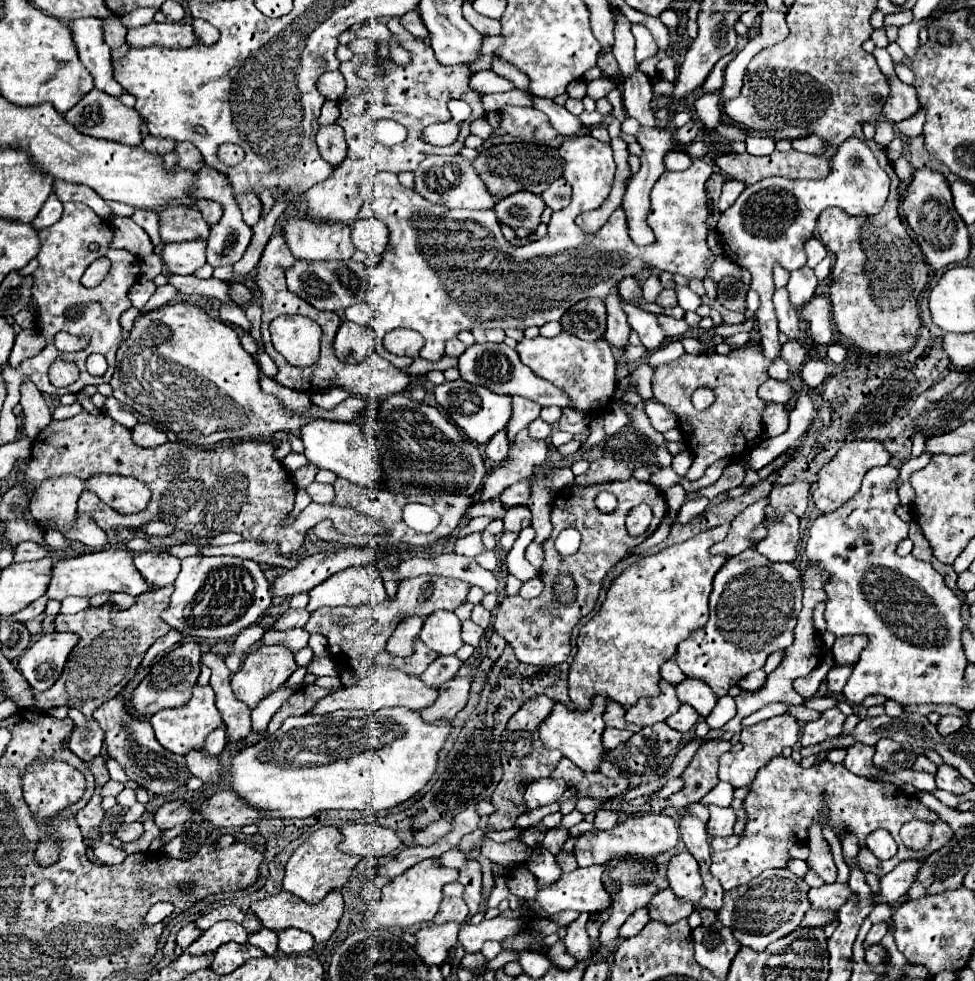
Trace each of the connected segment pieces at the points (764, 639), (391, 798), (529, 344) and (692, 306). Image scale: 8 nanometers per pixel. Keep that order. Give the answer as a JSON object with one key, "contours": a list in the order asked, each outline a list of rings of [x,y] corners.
{"contours":[[[[748,548],[738,556],[732,556],[724,562],[724,566],[714,576],[714,590],[710,594],[710,618],[702,630],[692,632],[688,640],[678,644],[676,662],[680,670],[688,678],[696,678],[706,682],[716,696],[726,696],[730,686],[742,678],[742,674],[750,674],[754,670],[764,668],[766,658],[776,650],[786,650],[794,636],[792,630],[796,626],[796,616],[802,608],[802,576],[794,564],[770,562],[756,548]]],[[[382,708],[380,712],[372,712],[372,714],[364,712],[364,710],[340,710],[340,712],[324,714],[324,716],[314,716],[314,714],[292,716],[292,718],[286,718],[286,722],[280,726],[280,730],[274,734],[274,738],[266,736],[258,744],[248,746],[242,752],[238,752],[232,758],[232,770],[226,778],[230,778],[230,788],[234,792],[238,792],[240,798],[244,798],[250,806],[268,812],[268,816],[272,816],[272,818],[308,818],[322,810],[386,810],[386,808],[394,808],[394,806],[406,802],[408,798],[412,798],[426,786],[426,782],[436,772],[438,752],[442,750],[446,738],[450,736],[450,730],[452,730],[450,720],[426,722],[418,710],[408,710],[408,708]]],[[[562,332],[556,338],[524,338],[516,352],[536,376],[556,384],[560,390],[564,390],[576,404],[576,410],[584,414],[600,416],[606,406],[612,400],[616,378],[614,378],[614,354],[612,346],[602,338],[596,342],[584,342],[568,332]]],[[[676,286],[676,294],[678,294],[678,306],[684,310],[696,310],[702,304],[700,296],[696,296],[690,288]]]]}

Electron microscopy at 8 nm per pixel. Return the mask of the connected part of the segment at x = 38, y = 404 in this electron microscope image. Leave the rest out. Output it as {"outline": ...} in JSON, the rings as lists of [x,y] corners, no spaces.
{"outline":[[[22,384],[22,416],[24,416],[24,434],[28,438],[34,438],[46,424],[50,424],[52,414],[44,402],[44,396],[38,392],[34,384]]]}

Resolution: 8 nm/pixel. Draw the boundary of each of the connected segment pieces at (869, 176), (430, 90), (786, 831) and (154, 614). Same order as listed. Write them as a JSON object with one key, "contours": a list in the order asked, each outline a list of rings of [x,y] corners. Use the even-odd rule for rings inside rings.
{"contours":[[[[852,138],[840,144],[832,172],[824,180],[786,180],[764,178],[752,186],[746,186],[738,200],[722,212],[718,220],[718,234],[724,254],[738,266],[752,272],[752,290],[760,294],[760,308],[756,312],[760,346],[764,354],[774,360],[780,354],[778,342],[778,318],[772,304],[772,268],[780,264],[786,270],[798,270],[806,264],[804,244],[814,236],[818,216],[824,208],[834,206],[834,196],[852,196],[852,216],[874,216],[882,210],[888,198],[890,178],[878,166],[870,148]]],[[[390,18],[388,20],[388,28],[392,32],[392,38],[410,52],[410,64],[406,66],[390,66],[384,74],[384,78],[376,80],[376,82],[366,82],[356,78],[356,69],[360,65],[360,61],[348,60],[340,64],[340,72],[346,78],[346,90],[340,98],[340,118],[338,124],[344,128],[346,132],[346,142],[348,142],[348,154],[344,158],[344,162],[334,168],[332,176],[316,186],[312,186],[306,192],[308,204],[310,204],[310,218],[316,222],[342,222],[342,224],[352,224],[354,218],[358,216],[360,210],[360,194],[358,188],[362,184],[362,180],[368,180],[372,176],[376,176],[382,170],[400,174],[400,172],[416,172],[418,164],[432,154],[458,154],[464,148],[464,140],[470,134],[470,124],[476,118],[486,118],[486,110],[480,102],[482,94],[470,88],[470,66],[468,64],[456,64],[456,66],[444,66],[436,60],[432,48],[428,44],[424,44],[422,40],[416,40],[414,36],[410,36],[410,32],[406,32],[402,28],[402,24],[398,22],[398,18]],[[450,100],[464,100],[470,104],[472,108],[472,116],[462,122],[460,128],[460,136],[454,144],[446,146],[446,148],[428,148],[426,142],[422,142],[422,130],[428,124],[434,122],[446,122],[451,120],[451,114],[447,109]],[[380,118],[390,118],[396,120],[398,124],[404,124],[404,128],[408,130],[408,138],[402,144],[396,146],[382,146],[380,142],[376,142],[370,134],[370,126],[380,120]]],[[[792,756],[772,758],[758,772],[756,780],[750,784],[750,792],[744,798],[744,810],[748,814],[748,820],[746,820],[746,828],[740,838],[740,844],[732,850],[712,852],[712,874],[720,880],[724,890],[732,890],[742,884],[748,884],[752,878],[756,878],[768,868],[786,868],[790,860],[788,850],[792,846],[792,840],[796,844],[804,844],[808,840],[810,826],[816,822],[820,826],[830,826],[836,834],[840,834],[842,830],[848,830],[854,836],[858,836],[858,844],[860,844],[858,862],[878,860],[864,844],[866,836],[876,828],[884,828],[894,836],[894,840],[898,842],[898,854],[892,860],[900,860],[900,862],[906,858],[930,856],[940,846],[944,846],[948,838],[952,838],[954,834],[952,828],[948,828],[948,824],[944,824],[942,820],[936,820],[928,848],[920,852],[904,848],[898,836],[900,826],[904,822],[910,822],[918,814],[928,814],[928,816],[936,816],[936,814],[924,808],[924,804],[920,804],[916,796],[906,796],[898,786],[854,776],[844,768],[844,764],[832,764],[828,760],[822,760],[818,766],[812,766],[810,770],[804,770],[800,764],[792,760]],[[824,808],[828,808],[828,820],[822,818]]],[[[172,586],[156,588],[154,592],[142,594],[132,608],[122,612],[112,612],[112,608],[106,604],[102,608],[86,608],[74,616],[58,614],[56,630],[80,634],[80,642],[72,650],[60,680],[56,680],[52,688],[34,696],[36,708],[50,710],[70,704],[70,708],[76,708],[92,718],[92,712],[100,704],[104,704],[112,696],[118,696],[122,688],[136,676],[146,650],[156,642],[156,638],[164,636],[164,632],[170,630],[162,620],[162,612],[168,608],[172,592]]]]}

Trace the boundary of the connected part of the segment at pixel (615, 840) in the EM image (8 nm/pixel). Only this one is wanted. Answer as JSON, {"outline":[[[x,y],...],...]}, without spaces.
{"outline":[[[640,814],[640,816],[634,816],[634,818],[628,818],[626,822],[618,824],[612,830],[584,832],[574,844],[574,856],[578,860],[578,866],[606,864],[616,854],[620,854],[620,856],[640,854],[640,856],[646,856],[646,858],[654,858],[662,852],[668,852],[668,850],[676,848],[678,840],[680,840],[678,826],[672,818],[668,818],[664,814]]]}

